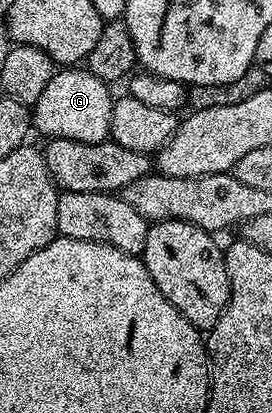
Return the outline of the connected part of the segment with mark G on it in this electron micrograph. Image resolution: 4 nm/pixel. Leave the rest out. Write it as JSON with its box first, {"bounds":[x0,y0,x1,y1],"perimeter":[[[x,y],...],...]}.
{"bounds":[32,69,115,143],"perimeter":[[[85,69],[55,70],[44,93],[32,104],[32,127],[50,139],[71,139],[85,143],[104,143],[110,139],[115,96],[100,77]]]}

